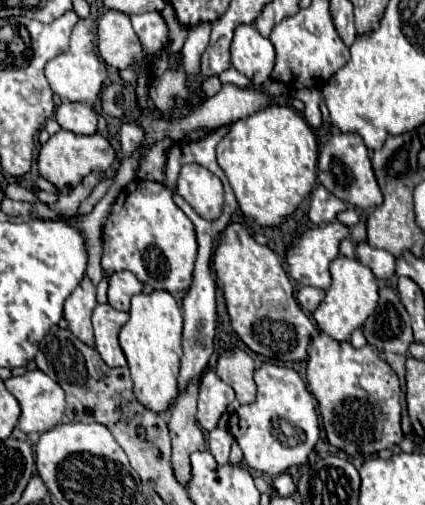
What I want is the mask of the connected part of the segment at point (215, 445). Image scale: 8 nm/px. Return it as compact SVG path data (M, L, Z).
M211 430L209 432L209 452L215 456L219 464L229 462L229 448L231 448L231 434L225 430Z

